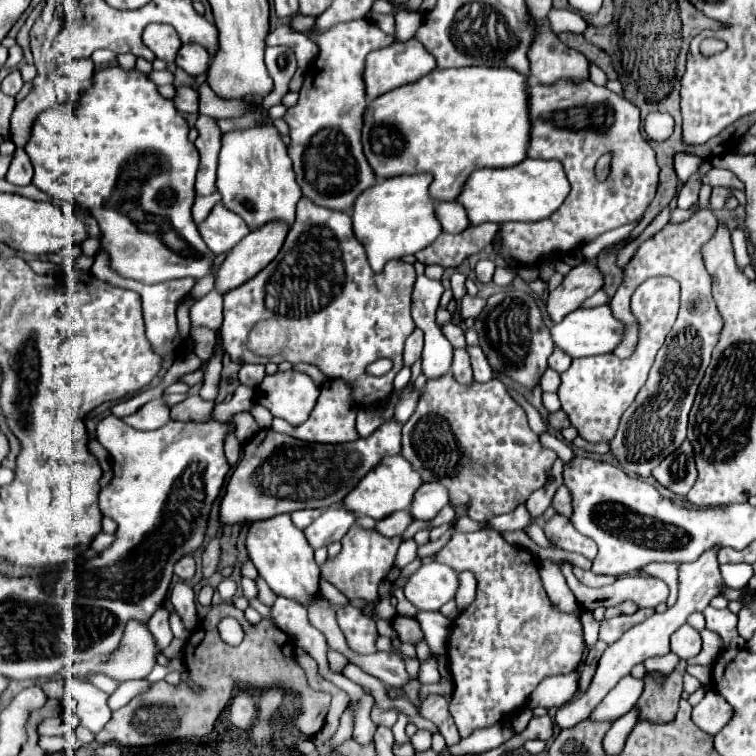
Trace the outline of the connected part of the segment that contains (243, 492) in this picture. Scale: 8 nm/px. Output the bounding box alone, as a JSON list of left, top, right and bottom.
[221,419,401,523]

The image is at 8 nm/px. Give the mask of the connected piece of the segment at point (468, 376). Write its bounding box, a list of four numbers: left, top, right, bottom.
[451,349,473,383]

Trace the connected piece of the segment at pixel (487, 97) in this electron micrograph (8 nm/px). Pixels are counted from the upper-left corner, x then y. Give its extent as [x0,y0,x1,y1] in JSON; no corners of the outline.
[363,67,531,201]

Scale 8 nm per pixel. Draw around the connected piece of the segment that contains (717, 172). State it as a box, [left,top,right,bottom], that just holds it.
[701,167,745,191]

